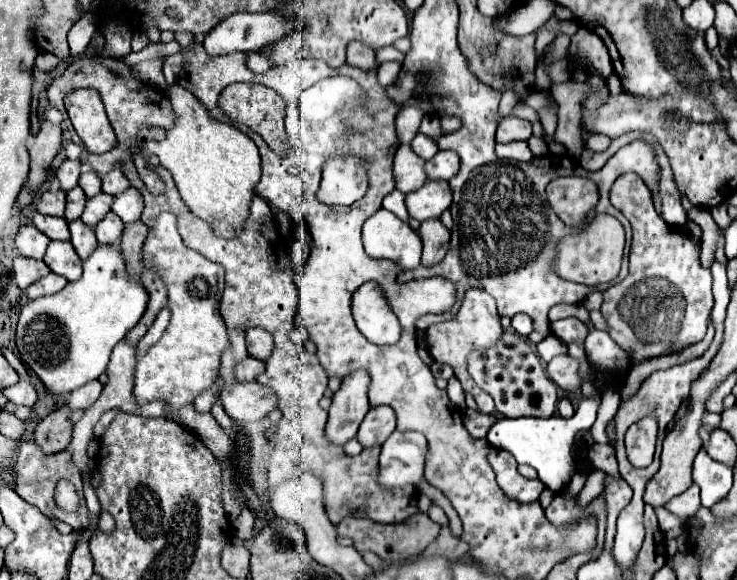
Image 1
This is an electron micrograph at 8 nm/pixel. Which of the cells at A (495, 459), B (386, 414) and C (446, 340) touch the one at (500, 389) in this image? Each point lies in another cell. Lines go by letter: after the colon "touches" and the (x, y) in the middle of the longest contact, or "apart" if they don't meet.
A: apart
B: apart
C: touches (472, 377)

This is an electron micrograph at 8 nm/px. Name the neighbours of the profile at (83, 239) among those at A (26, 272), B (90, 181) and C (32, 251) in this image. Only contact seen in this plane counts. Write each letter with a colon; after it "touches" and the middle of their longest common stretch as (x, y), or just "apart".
A: apart
B: apart
C: apart

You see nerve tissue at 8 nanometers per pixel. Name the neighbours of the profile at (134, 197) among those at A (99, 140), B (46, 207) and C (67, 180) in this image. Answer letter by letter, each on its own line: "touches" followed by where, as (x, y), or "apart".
A: apart
B: apart
C: apart

